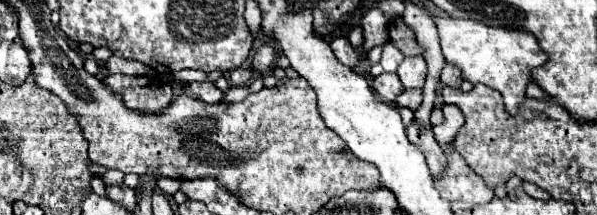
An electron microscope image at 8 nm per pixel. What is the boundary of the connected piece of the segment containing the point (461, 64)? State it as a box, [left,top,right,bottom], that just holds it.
[434,17,546,115]

